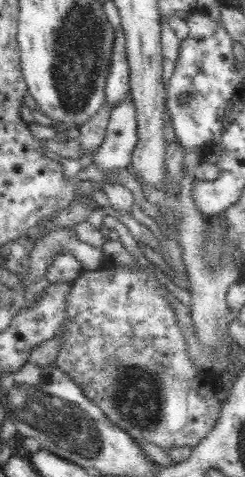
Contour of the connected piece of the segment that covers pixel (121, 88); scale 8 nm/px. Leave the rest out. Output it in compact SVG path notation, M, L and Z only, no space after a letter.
M120 17L110 19L115 30L113 57L110 61L110 73L106 79L106 100L111 107L122 103L129 93L130 64L126 50L125 28L120 25Z

